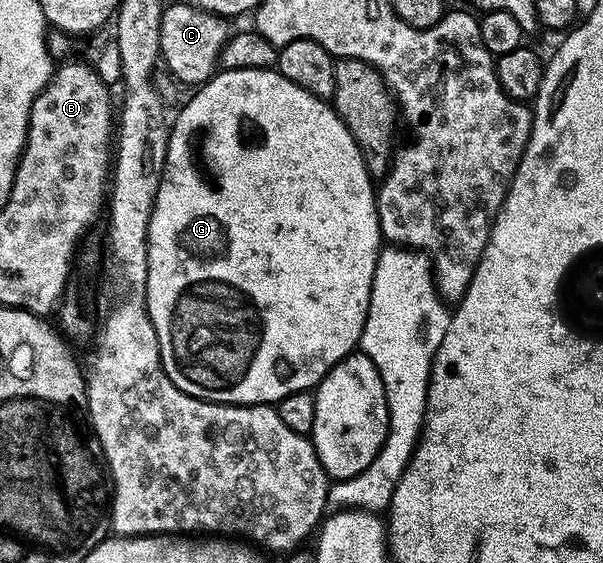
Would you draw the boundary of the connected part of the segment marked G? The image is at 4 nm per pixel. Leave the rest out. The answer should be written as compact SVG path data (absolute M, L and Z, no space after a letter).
M273 68L273 69L236 69L236 70L228 70L228 69L225 69L225 70L223 70L223 71L220 71L220 72L217 72L217 73L216 73L216 74L215 74L215 76L213 76L213 77L212 77L212 78L211 78L211 79L209 79L209 80L207 80L207 81L205 81L205 82L204 82L204 84L203 84L203 85L201 85L201 86L199 86L199 88L197 88L197 89L196 89L196 90L195 90L195 92L193 92L193 93L196 93L196 94L194 94L194 95L193 95L193 97L192 97L192 98L190 98L190 96L189 96L189 97L188 97L188 98L187 98L187 100L185 100L185 101L184 101L184 102L183 102L183 104L181 104L181 105L180 105L180 107L179 107L179 109L178 109L178 112L177 112L177 113L176 113L176 114L178 114L178 115L177 115L177 117L176 117L176 121L175 121L175 117L174 117L174 120L173 120L173 121L172 121L172 122L171 122L171 125L170 125L170 132L169 132L169 134L168 134L168 156L167 156L167 157L165 157L165 159L164 159L164 178L163 178L163 179L162 179L162 180L160 180L160 190L159 190L159 191L158 191L158 195L157 195L157 196L156 196L156 206L154 206L154 207L153 207L153 209L152 209L152 218L151 218L151 219L150 219L150 227L149 227L149 228L148 228L148 314L149 314L149 315L150 315L150 319L151 319L151 320L152 320L152 322L153 322L153 323L154 323L154 331L155 331L155 332L156 332L156 334L157 334L157 335L158 335L158 343L159 343L159 344L160 344L160 365L161 365L161 367L162 367L162 368L163 368L163 369L164 369L164 373L165 373L165 375L166 375L166 376L168 376L168 377L169 377L169 379L171 379L171 381L172 381L172 382L174 382L174 384L175 384L175 385L176 385L176 386L177 386L177 387L179 387L179 389L181 389L181 390L182 390L182 391L186 391L186 395L190 395L190 396L191 396L191 397L197 397L197 399L198 399L198 400L199 400L199 401L217 401L217 402L218 402L218 403L219 403L219 404L220 404L220 405L272 405L272 404L273 404L273 403L275 403L275 402L278 402L278 401L280 401L280 400L281 400L281 399L282 399L282 398L283 398L283 397L285 397L285 396L286 396L286 395L290 395L290 394L291 394L291 393L293 393L293 392L294 392L294 391L302 391L302 390L303 390L303 389L306 389L306 390L311 390L311 389L312 389L312 388L313 388L313 387L315 387L315 386L317 386L317 385L319 385L319 383L320 383L320 381L321 381L321 379L322 379L322 378L324 378L324 376L325 376L325 375L326 375L326 374L327 374L327 373L329 373L329 371L330 371L330 370L332 370L332 368L333 368L333 367L334 367L334 366L336 366L336 365L337 365L337 363L338 363L338 362L339 362L339 361L340 361L340 360L342 360L342 359L343 359L343 358L344 358L344 357L346 357L346 356L348 356L348 354L349 354L349 353L351 353L351 352L353 352L353 350L355 350L355 349L356 349L356 348L357 348L357 346L359 346L359 344L360 344L360 336L361 336L361 335L362 335L362 331L363 331L363 330L364 330L364 324L365 324L365 323L366 323L366 315L367 315L367 314L368 314L368 308L369 308L369 307L370 307L370 295L371 295L371 294L372 294L372 280L373 280L373 279L374 279L374 271L375 271L375 270L376 270L376 255L377 255L377 253L379 253L379 252L380 252L380 250L381 250L381 248L382 248L382 238L381 238L381 236L380 236L380 224L379 224L379 223L378 223L378 211L377 211L377 210L376 210L376 189L375 189L375 188L374 188L374 178L373 178L373 176L372 176L372 174L371 174L371 173L369 173L369 172L368 172L368 168L367 168L367 167L366 167L366 163L365 163L365 162L364 162L364 157L363 157L363 155L362 155L362 154L360 154L360 148L359 148L359 147L358 147L358 143L357 143L357 142L356 142L356 140L355 140L355 139L354 139L354 135L350 135L350 131L349 131L349 130L348 130L348 128L347 128L347 127L346 127L346 123L345 123L345 122L344 122L344 120L343 120L343 119L341 119L341 118L340 118L340 117L339 117L339 115L338 115L338 114L337 114L337 113L336 113L336 111L335 111L335 108L333 108L333 106L332 106L332 105L331 105L331 104L329 104L329 102L328 102L328 101L327 101L327 100L325 100L325 98L323 98L323 97L315 97L315 96L314 96L314 95L310 95L310 91L306 91L306 90L305 90L305 89L303 89L303 88L302 88L302 87L298 87L298 83L290 83L290 79L286 79L286 78L285 78L285 77L283 77L283 75L282 75L282 74L281 74L281 73L280 73L280 72L277 72L277 70L276 70L276 69L275 69L275 68Z

